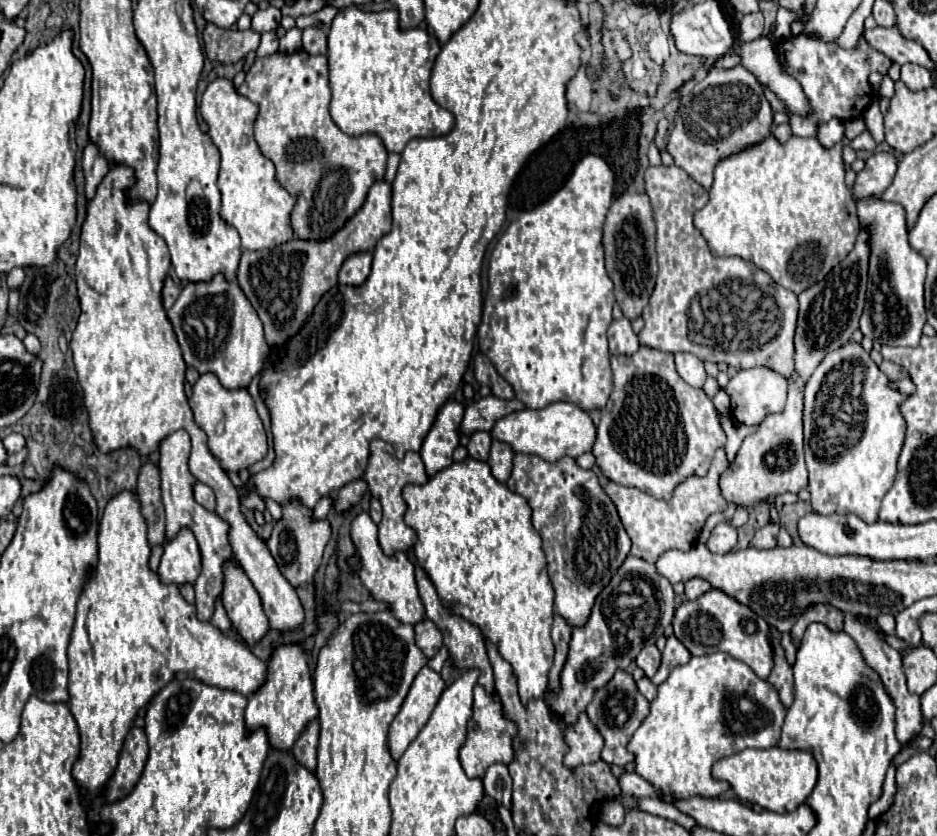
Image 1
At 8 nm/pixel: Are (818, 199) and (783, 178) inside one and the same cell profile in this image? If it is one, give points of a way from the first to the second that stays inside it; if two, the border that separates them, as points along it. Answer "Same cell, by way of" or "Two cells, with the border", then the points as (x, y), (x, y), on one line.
Same cell, by way of (801, 186)

